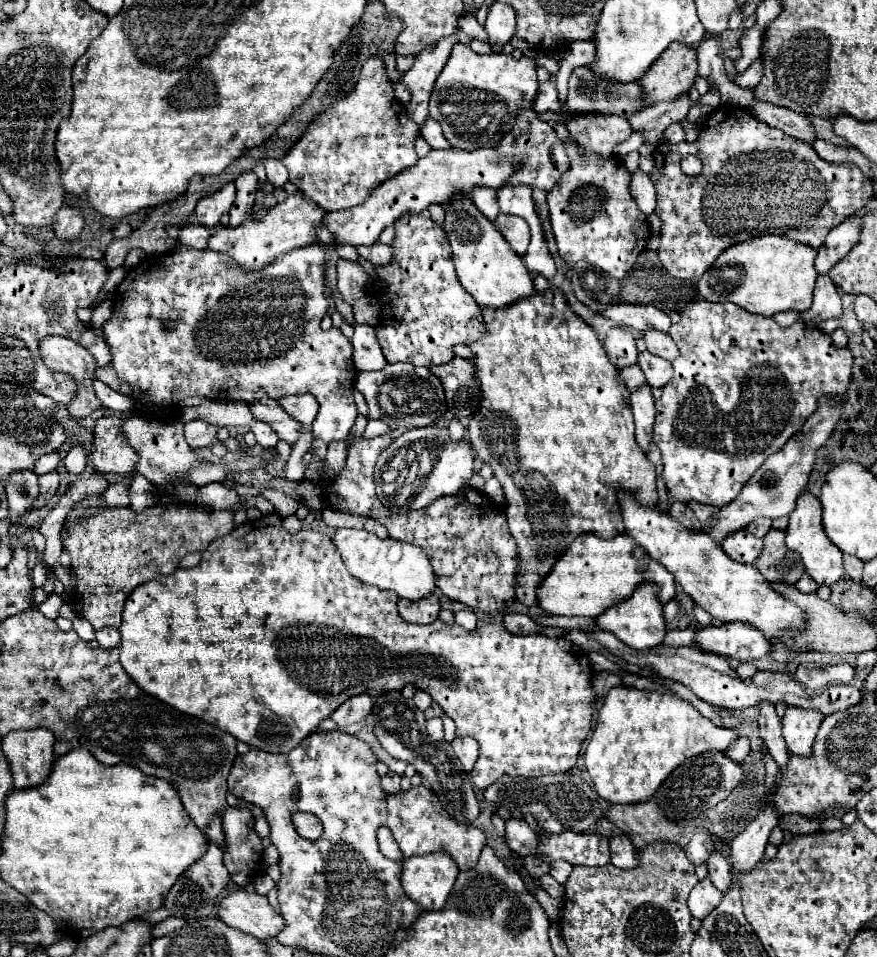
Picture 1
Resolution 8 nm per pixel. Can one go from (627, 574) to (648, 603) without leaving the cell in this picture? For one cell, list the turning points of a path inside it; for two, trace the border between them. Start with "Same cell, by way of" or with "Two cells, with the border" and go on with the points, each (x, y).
Two cells, with the border (595, 620), (609, 607), (629, 599), (637, 590), (637, 587), (644, 584), (657, 585), (657, 599), (664, 604)

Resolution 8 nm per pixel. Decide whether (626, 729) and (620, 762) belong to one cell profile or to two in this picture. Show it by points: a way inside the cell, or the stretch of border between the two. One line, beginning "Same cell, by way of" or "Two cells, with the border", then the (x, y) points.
Same cell, by way of (622, 755)

